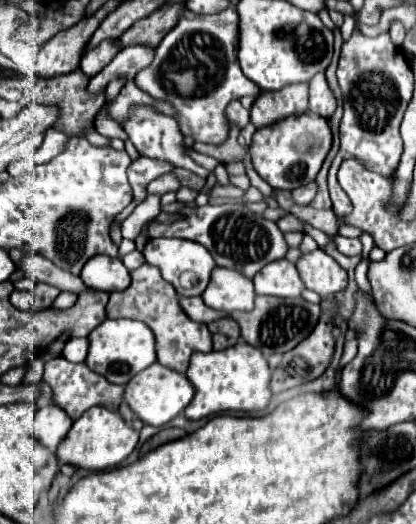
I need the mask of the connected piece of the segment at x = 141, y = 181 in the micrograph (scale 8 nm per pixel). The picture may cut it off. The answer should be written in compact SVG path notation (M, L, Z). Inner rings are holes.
M140 156L138 160L134 160L128 166L128 178L130 178L130 186L132 186L133 200L118 216L115 221L121 224L133 211L138 204L142 204L146 200L146 186L162 176L172 172L176 166L172 166L170 162L160 162L160 160L150 160Z

